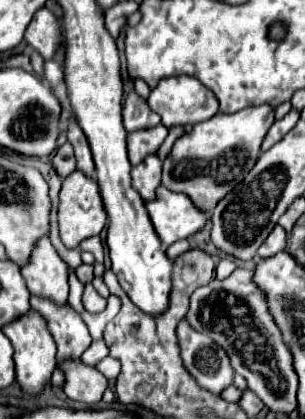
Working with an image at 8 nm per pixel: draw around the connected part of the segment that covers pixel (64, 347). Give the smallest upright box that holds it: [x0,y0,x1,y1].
[30,295,92,363]

